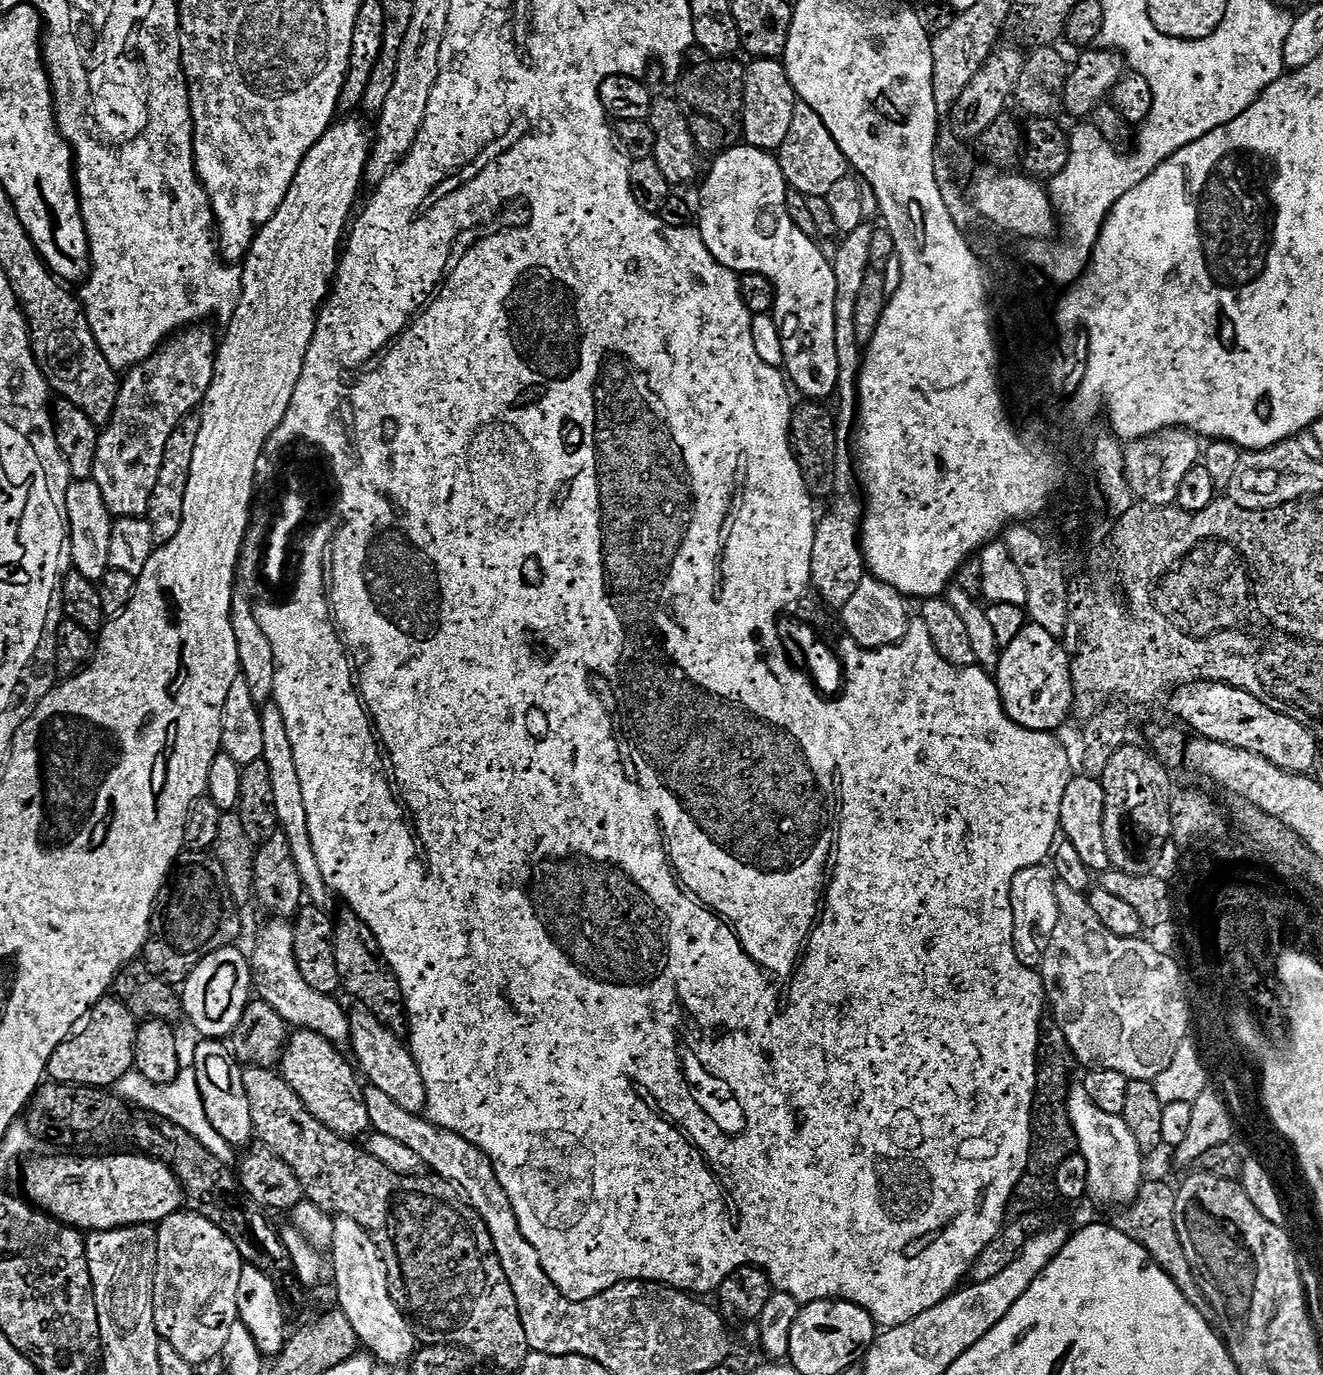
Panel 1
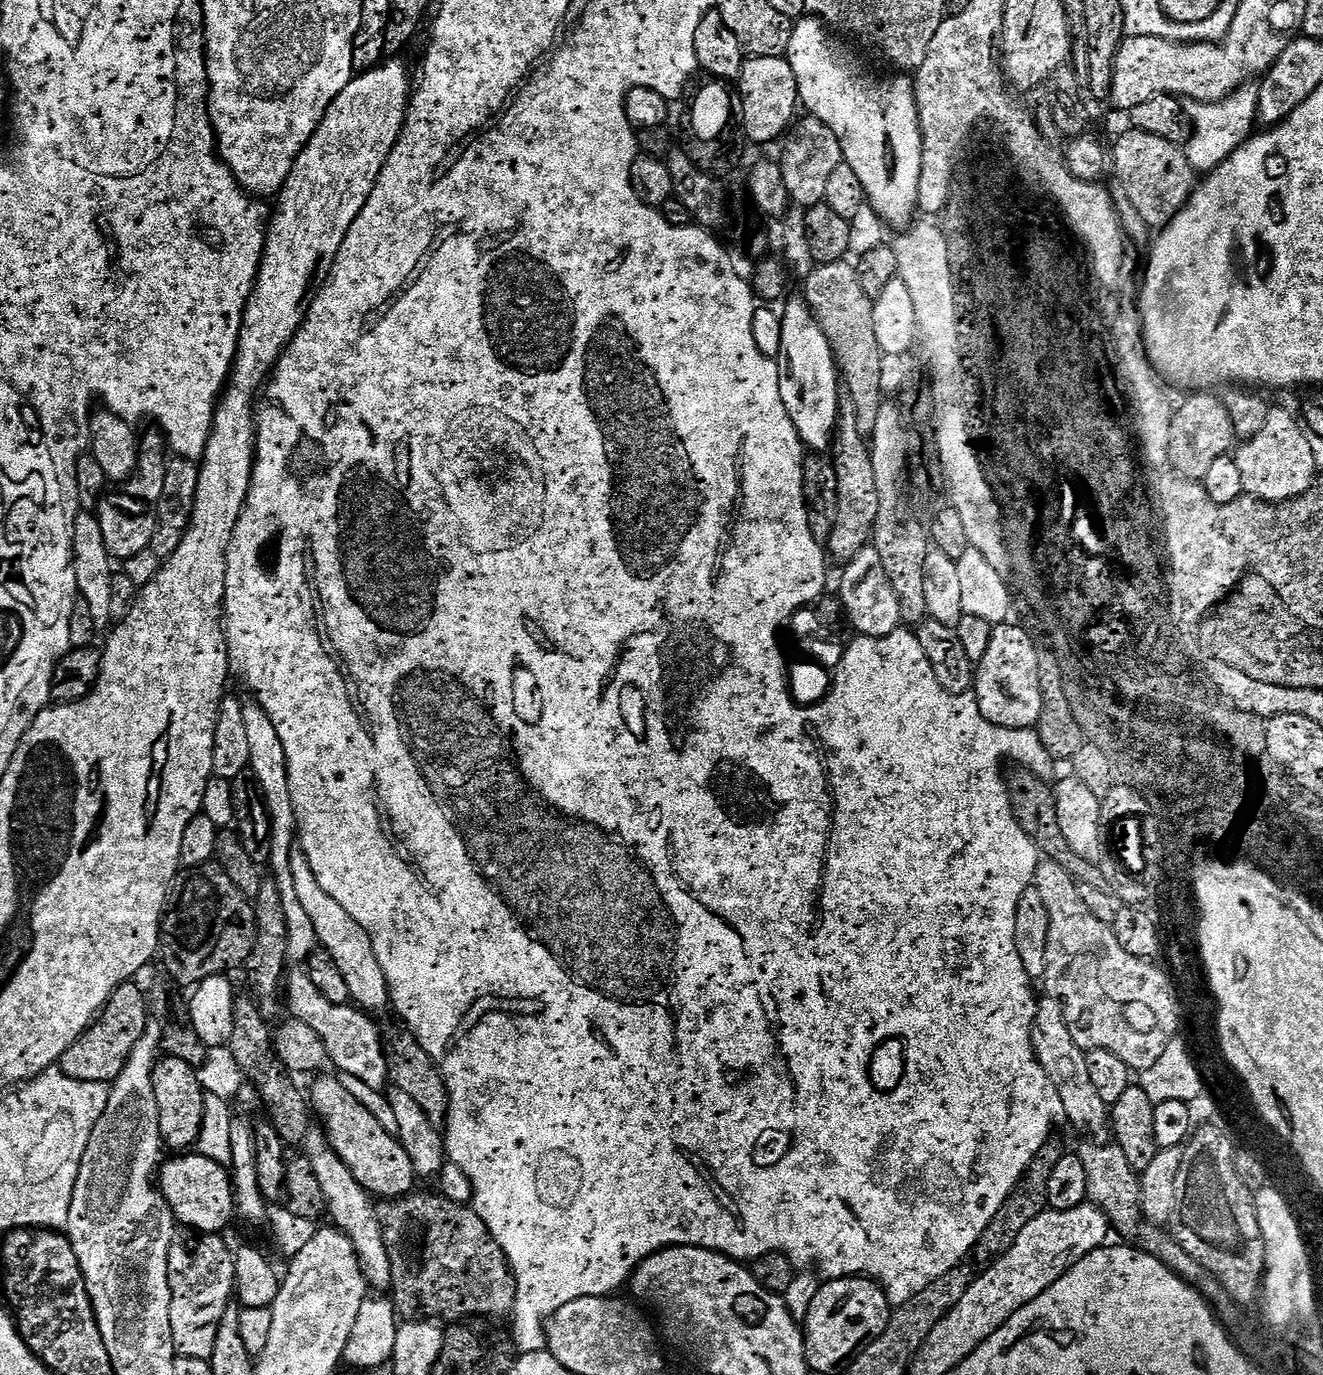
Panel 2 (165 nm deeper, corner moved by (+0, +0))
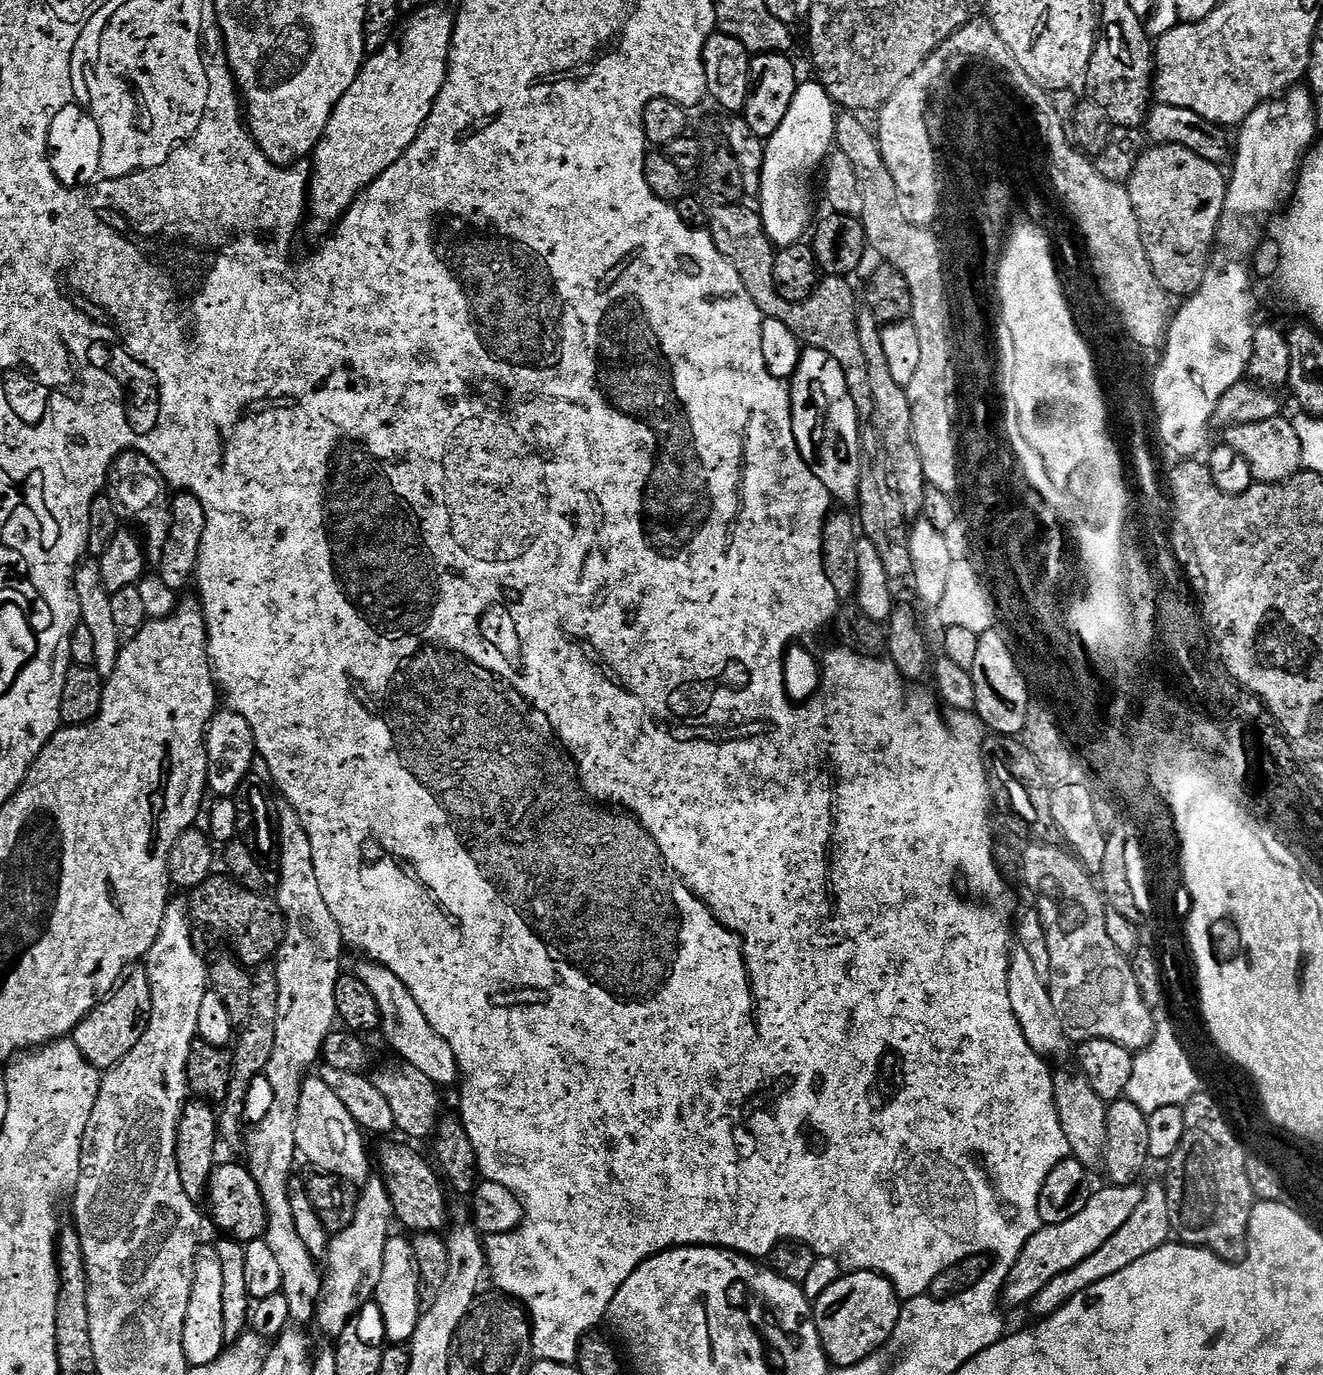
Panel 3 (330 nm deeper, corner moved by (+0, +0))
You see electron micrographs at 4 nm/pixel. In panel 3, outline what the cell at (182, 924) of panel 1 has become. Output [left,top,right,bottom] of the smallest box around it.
[186,874,282,966]

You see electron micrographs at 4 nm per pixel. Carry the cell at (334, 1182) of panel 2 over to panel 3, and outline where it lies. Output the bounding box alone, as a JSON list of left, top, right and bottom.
[294,1075,370,1186]

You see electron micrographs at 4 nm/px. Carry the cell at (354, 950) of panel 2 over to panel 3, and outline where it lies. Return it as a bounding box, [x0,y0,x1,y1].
[354,963,458,1086]

